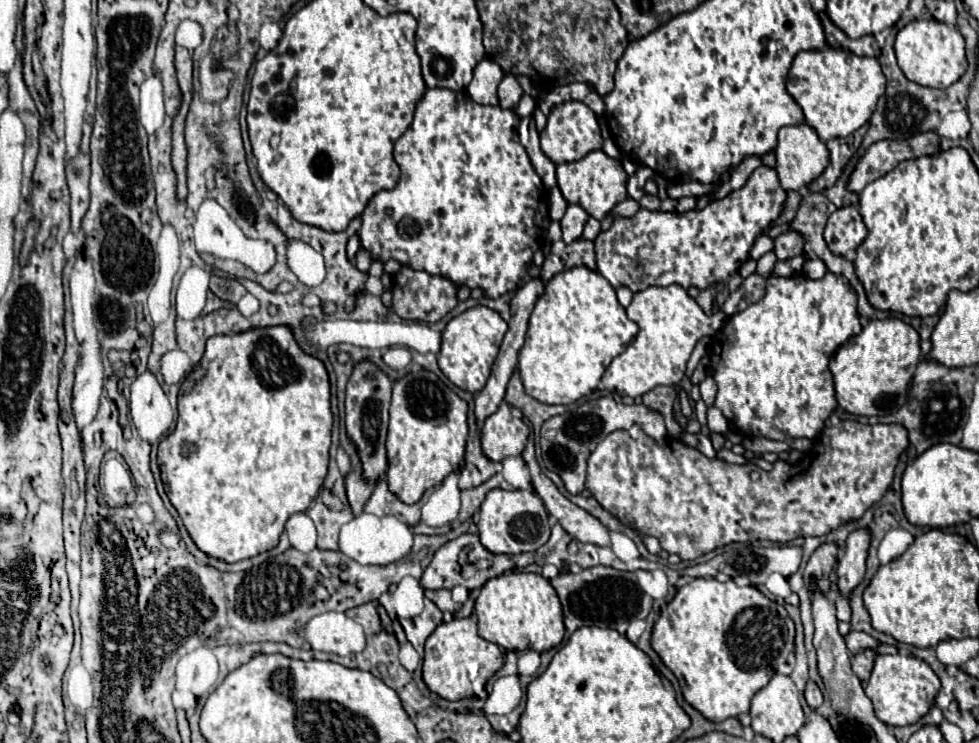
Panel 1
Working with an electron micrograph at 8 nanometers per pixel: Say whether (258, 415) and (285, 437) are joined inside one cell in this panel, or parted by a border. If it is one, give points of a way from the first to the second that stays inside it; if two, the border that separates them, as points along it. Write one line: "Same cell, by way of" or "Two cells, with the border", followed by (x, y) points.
Same cell, by way of (270, 428)

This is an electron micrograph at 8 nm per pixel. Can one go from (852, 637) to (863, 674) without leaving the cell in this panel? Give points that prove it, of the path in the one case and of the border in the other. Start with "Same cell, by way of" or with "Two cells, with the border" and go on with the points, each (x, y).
Two cells, with the border (851, 655), (855, 655), (859, 652), (866, 651), (866, 649), (871, 649), (875, 651)

